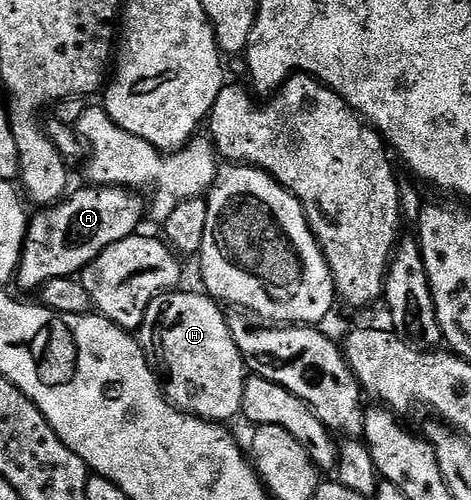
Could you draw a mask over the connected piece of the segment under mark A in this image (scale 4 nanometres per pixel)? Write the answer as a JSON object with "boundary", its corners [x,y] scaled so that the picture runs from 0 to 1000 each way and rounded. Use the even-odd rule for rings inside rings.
{"boundary":[[[183,372],[64,434],[49,486],[49,512],[40,518],[36,568],[49,576],[74,576],[100,568],[113,556],[159,552],[174,546],[214,500],[289,470],[295,446],[308,440],[308,400],[293,382],[234,372]]]}

